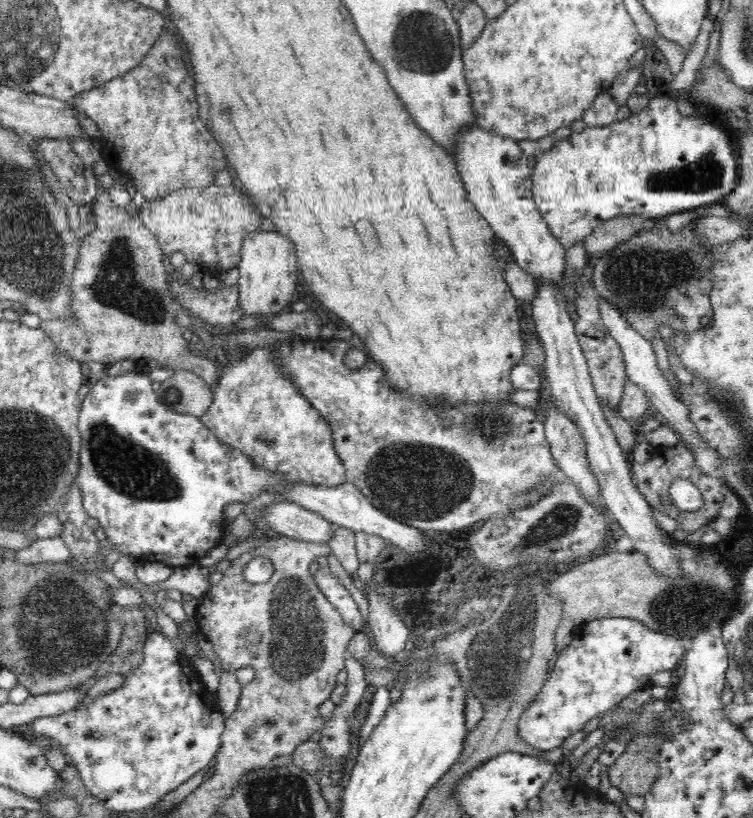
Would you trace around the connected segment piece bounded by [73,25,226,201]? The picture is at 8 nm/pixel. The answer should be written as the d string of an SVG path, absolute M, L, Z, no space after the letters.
M165 25L163 30L160 30L160 34L158 34L156 42L152 44L152 48L150 48L150 50L146 52L146 56L140 60L140 64L136 64L136 66L132 68L132 70L126 72L126 74L112 78L112 81L98 84L98 87L77 94L73 99L76 108L81 112L84 112L85 116L97 125L98 131L101 133L100 143L102 143L103 148L103 160L118 174L130 179L133 182L136 191L142 192L147 201L161 199L162 197L171 195L173 192L182 190L183 188L206 188L209 184L214 184L216 176L218 176L220 172L224 172L226 169L226 158L224 158L222 148L216 144L214 136L212 136L211 132L206 129L206 126L199 121L199 107L196 101L196 92L193 90L195 87L194 79L190 76L189 72L190 70L186 67L186 63L182 60L182 49L176 40L176 34L174 34L170 27Z

